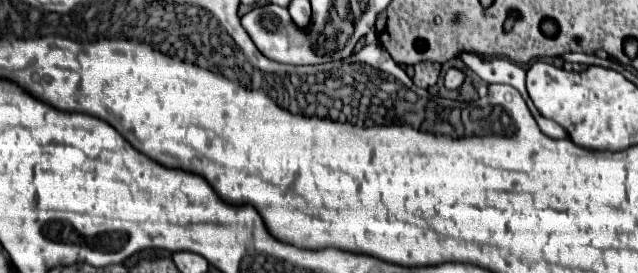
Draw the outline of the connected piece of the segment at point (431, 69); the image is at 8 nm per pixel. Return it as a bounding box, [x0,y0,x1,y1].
[414,63,440,89]

